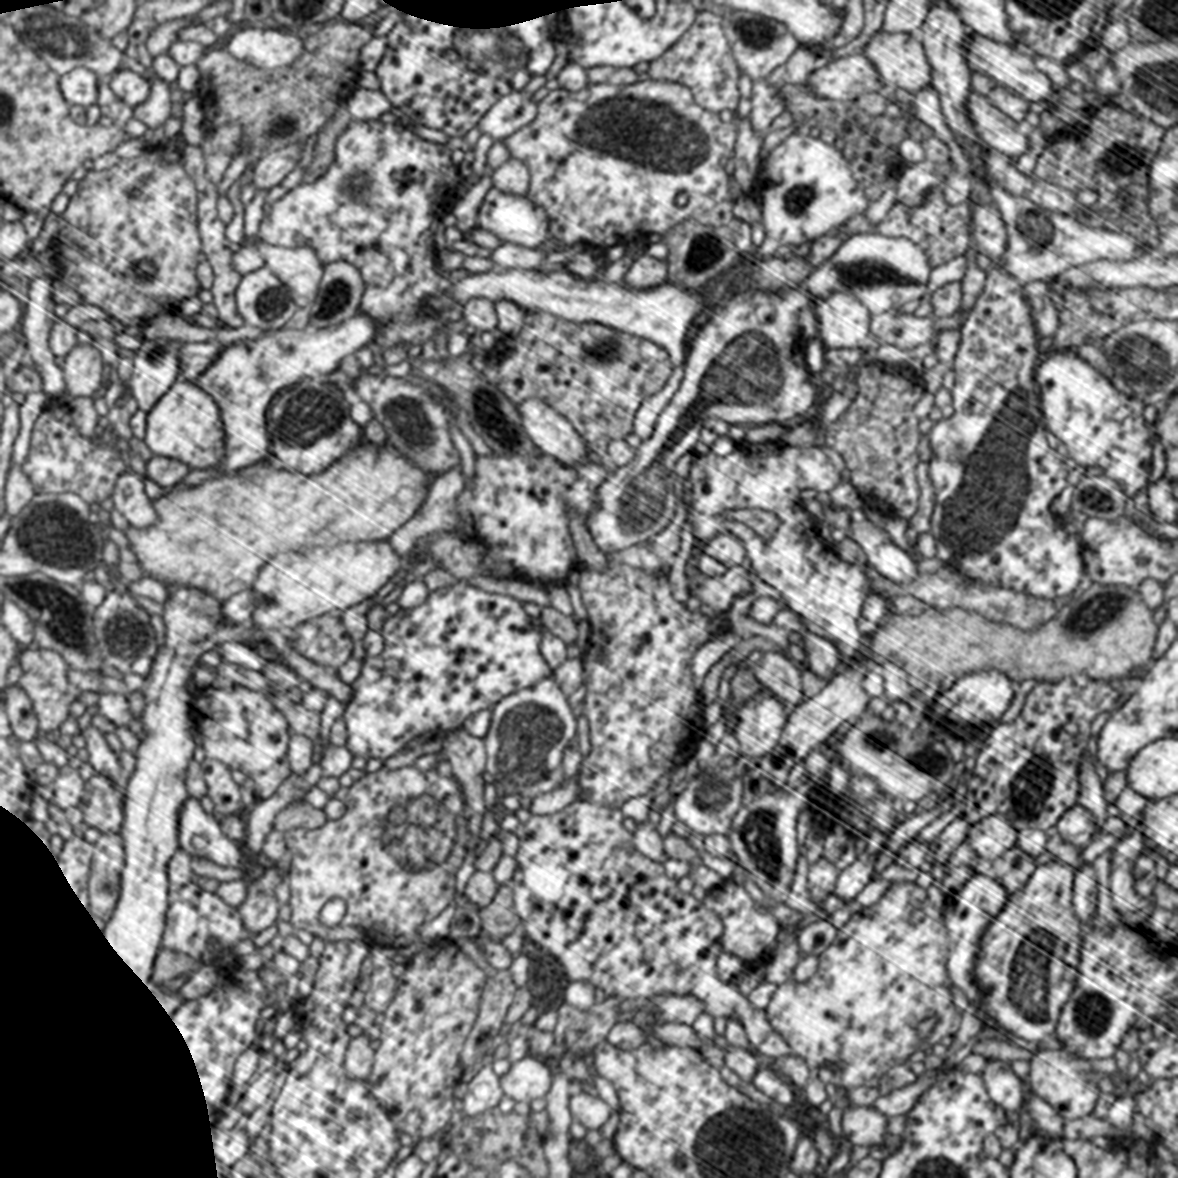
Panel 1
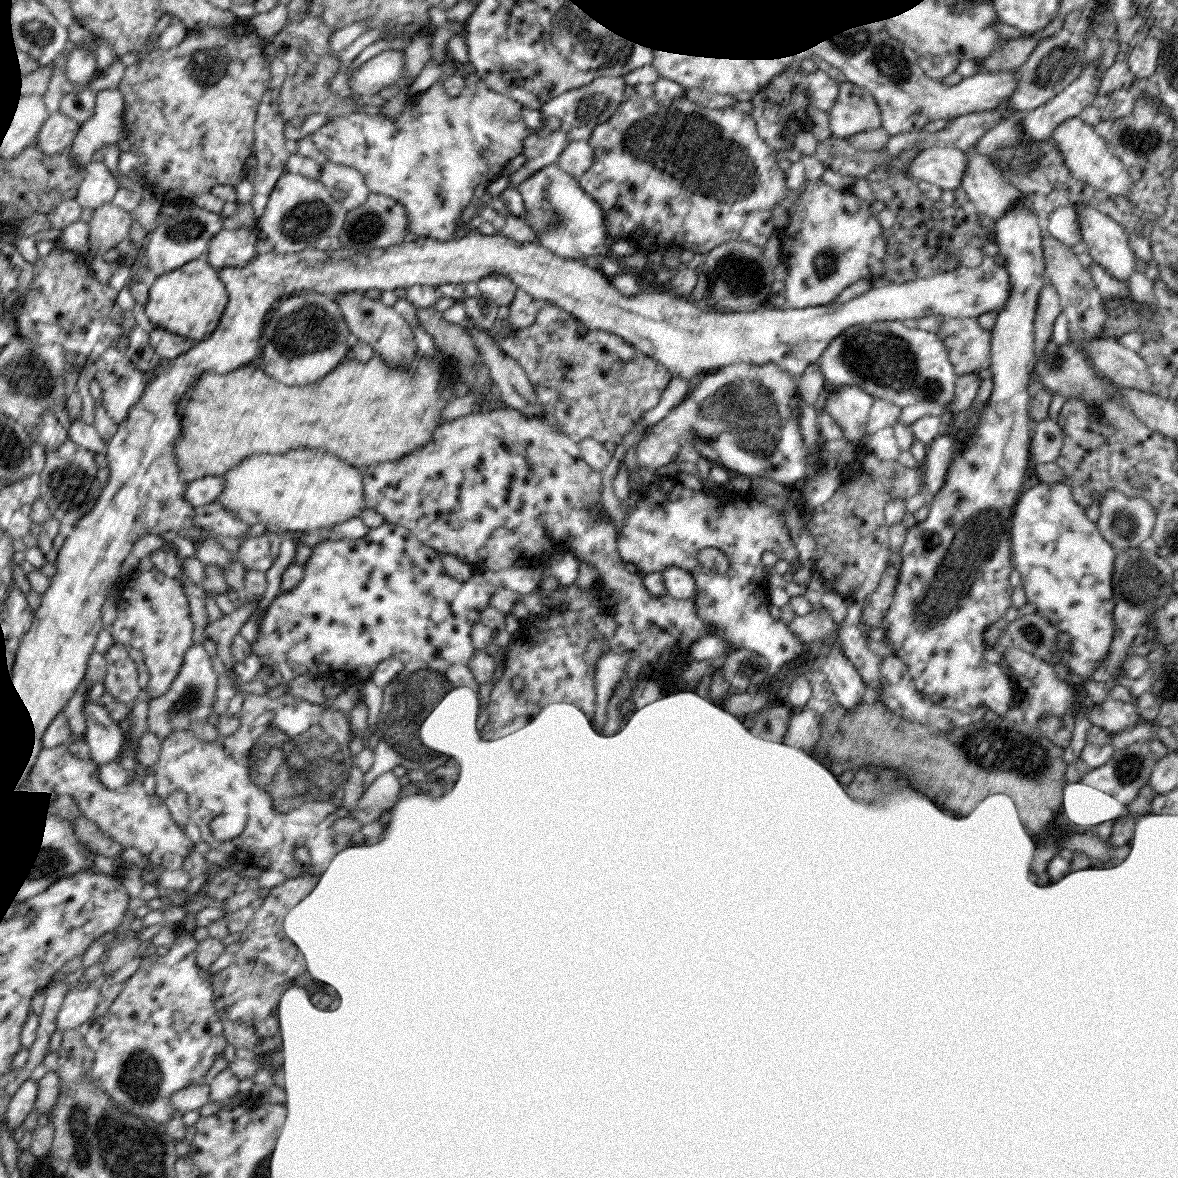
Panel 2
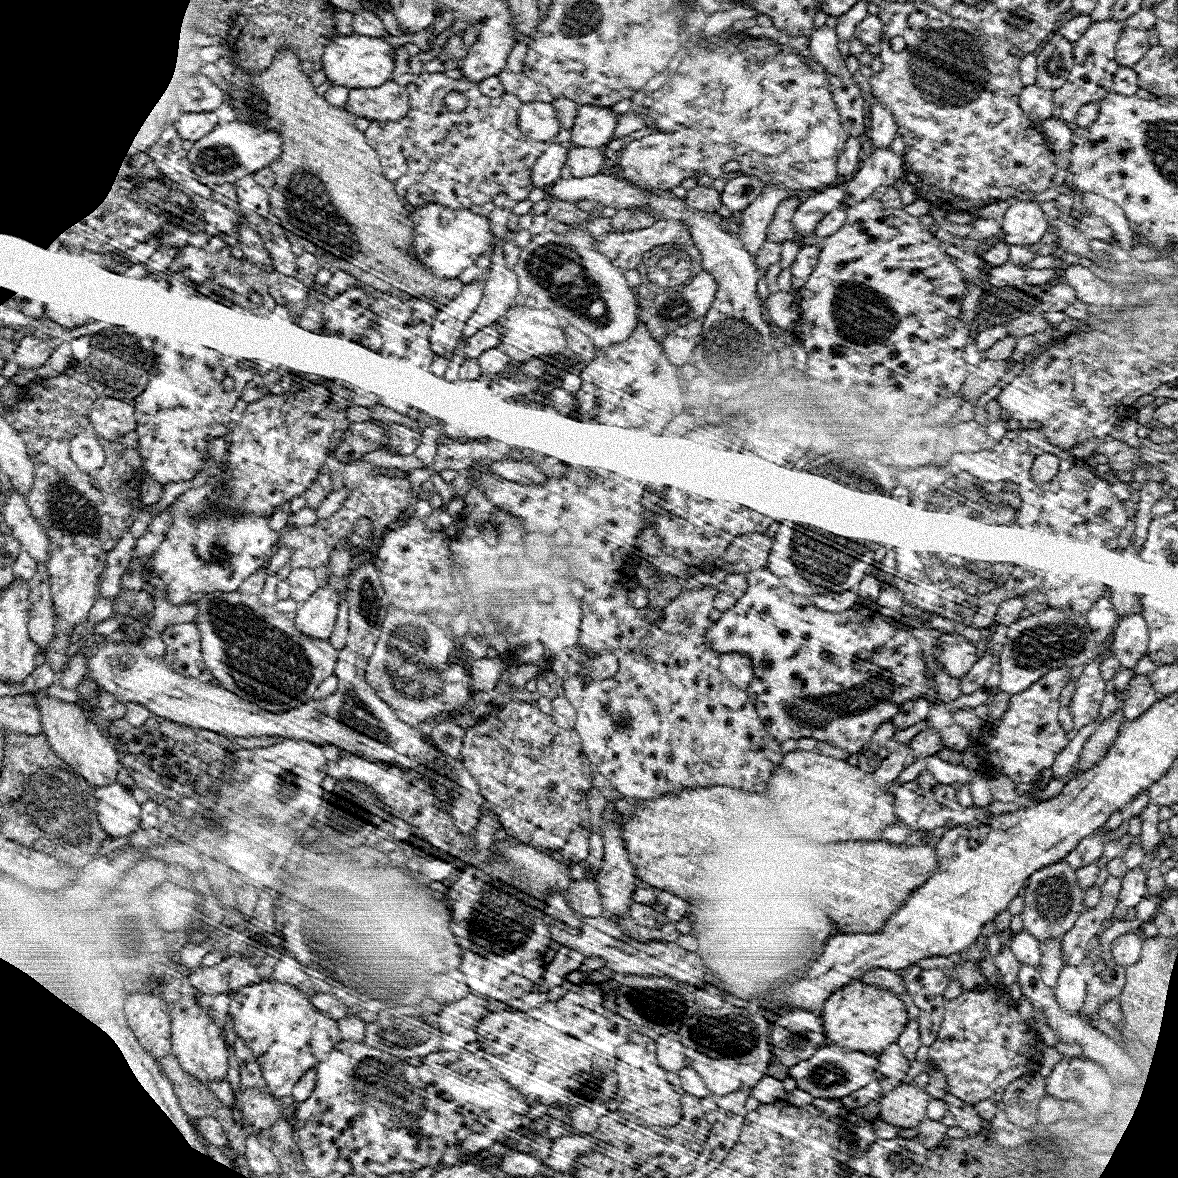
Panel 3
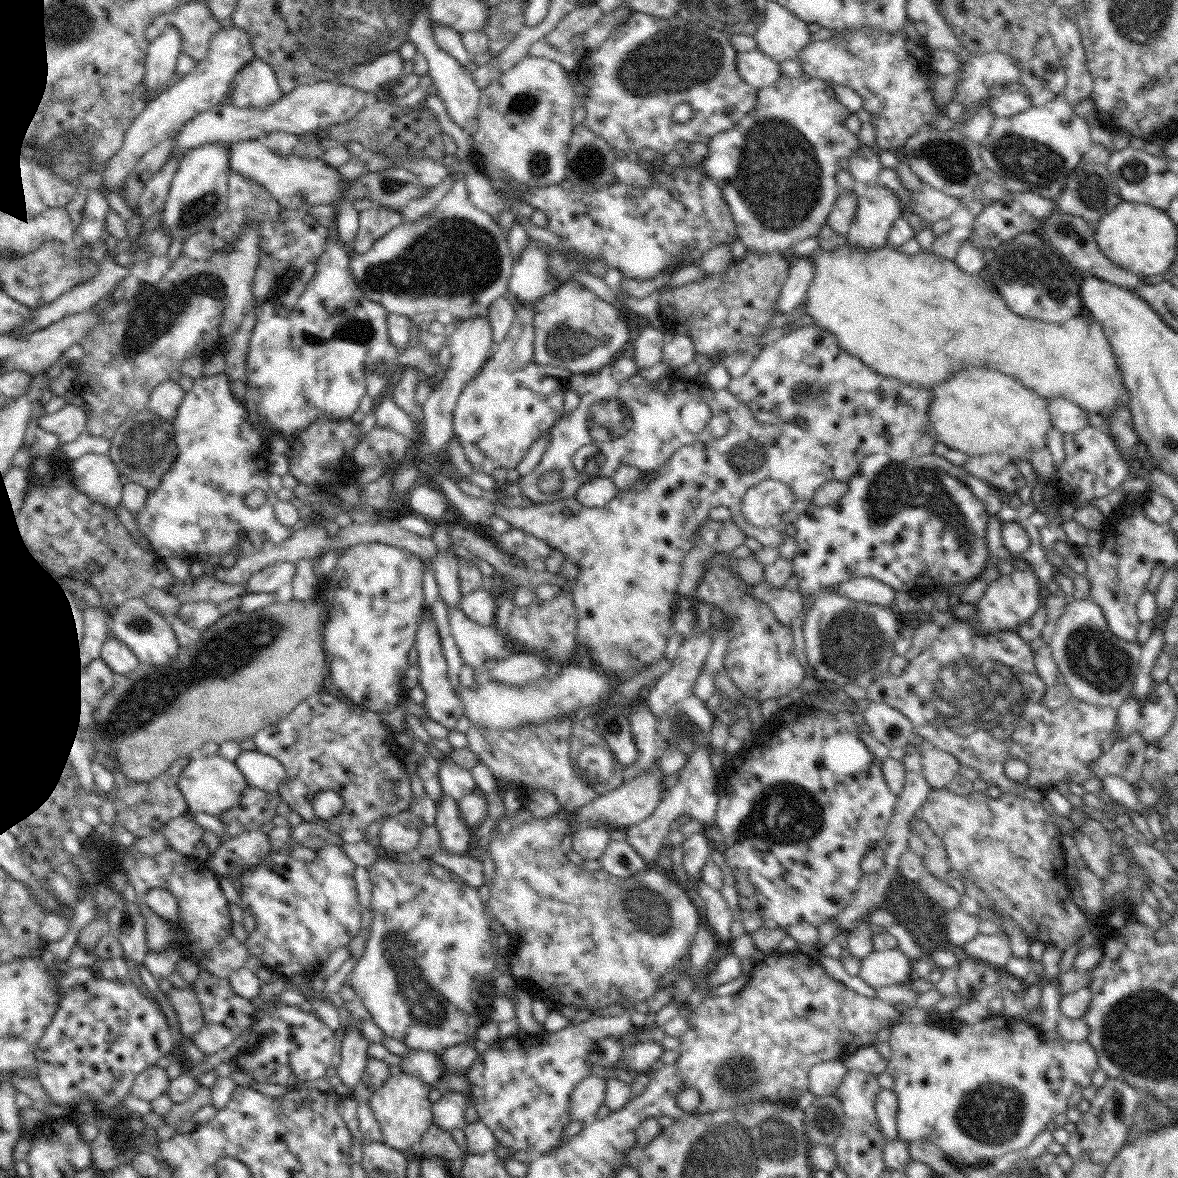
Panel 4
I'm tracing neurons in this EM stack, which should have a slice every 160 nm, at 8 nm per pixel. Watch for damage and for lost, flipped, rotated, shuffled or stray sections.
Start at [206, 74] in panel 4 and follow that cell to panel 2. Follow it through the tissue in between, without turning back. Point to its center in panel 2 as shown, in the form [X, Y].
[1088, 158]

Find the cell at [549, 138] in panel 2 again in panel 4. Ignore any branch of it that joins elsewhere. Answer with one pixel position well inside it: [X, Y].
[781, 36]

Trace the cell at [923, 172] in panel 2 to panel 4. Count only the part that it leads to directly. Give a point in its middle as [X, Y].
[387, 68]

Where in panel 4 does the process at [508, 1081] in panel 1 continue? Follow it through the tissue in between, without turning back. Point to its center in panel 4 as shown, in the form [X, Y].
[989, 948]

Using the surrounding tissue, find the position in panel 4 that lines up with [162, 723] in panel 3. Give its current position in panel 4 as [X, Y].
[389, 159]

